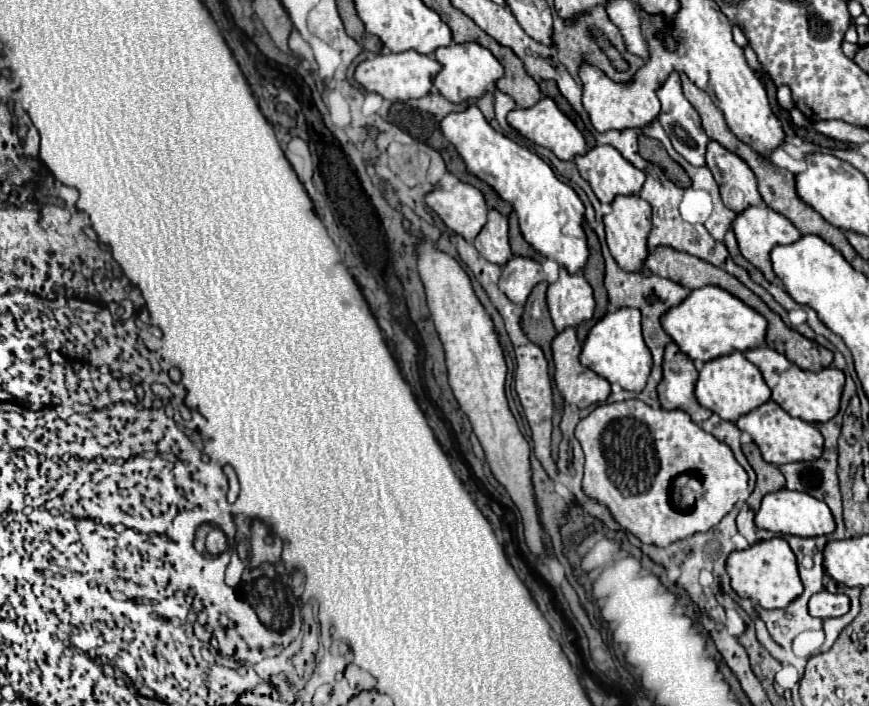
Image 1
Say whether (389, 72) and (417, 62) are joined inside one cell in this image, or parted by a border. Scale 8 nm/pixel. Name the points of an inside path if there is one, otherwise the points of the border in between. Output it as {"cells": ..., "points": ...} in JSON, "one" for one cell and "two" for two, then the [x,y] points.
{"cells":"one","points":[[388,75]]}

